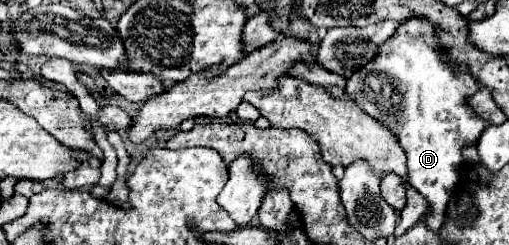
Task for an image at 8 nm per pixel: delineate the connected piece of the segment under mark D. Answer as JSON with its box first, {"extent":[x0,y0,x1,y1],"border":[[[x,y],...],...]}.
{"extent":[347,17,489,229],"border":[[[409,17],[401,21],[397,31],[379,45],[377,55],[361,71],[355,71],[347,79],[347,97],[353,99],[359,109],[377,119],[383,127],[387,127],[407,153],[407,181],[433,207],[433,217],[427,219],[431,229],[439,229],[439,225],[445,221],[443,213],[447,201],[455,183],[459,181],[459,165],[463,161],[461,151],[469,145],[475,145],[489,123],[469,105],[469,97],[473,97],[479,89],[481,85],[477,79],[469,73],[467,67],[451,57],[451,53],[441,45],[439,35],[435,33],[435,25],[425,17]]]}

